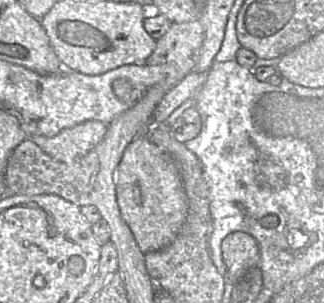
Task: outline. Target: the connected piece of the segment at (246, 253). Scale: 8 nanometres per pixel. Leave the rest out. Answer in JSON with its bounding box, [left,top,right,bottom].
[221,231,260,284]

